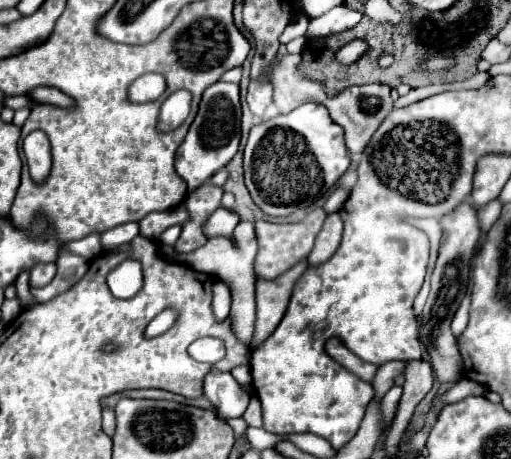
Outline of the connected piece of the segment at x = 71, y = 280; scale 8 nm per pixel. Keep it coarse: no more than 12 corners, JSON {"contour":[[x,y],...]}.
{"contour":[[61,247],[55,279],[31,295],[45,303],[73,287],[89,267],[87,259]]}

